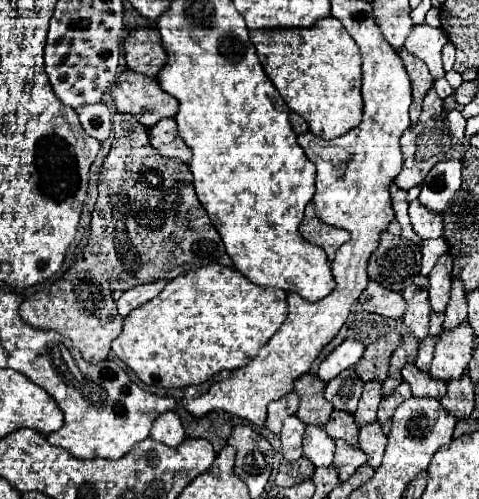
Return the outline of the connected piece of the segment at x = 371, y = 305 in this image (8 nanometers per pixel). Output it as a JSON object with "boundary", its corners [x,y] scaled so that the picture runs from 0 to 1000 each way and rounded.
{"boundary":[[[781,561],[752,589],[752,609],[764,625],[789,629],[802,637],[839,637],[848,621],[848,605],[835,585],[810,581]]]}

